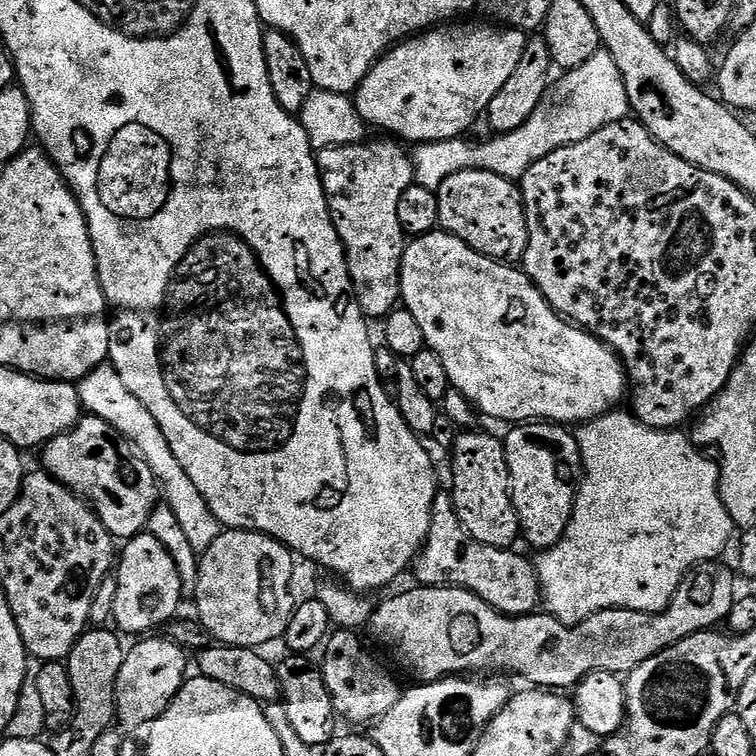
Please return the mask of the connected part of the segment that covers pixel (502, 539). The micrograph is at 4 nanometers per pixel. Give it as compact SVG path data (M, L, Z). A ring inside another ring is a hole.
M464 430L457 435L450 447L452 453L452 489L450 495L454 502L454 510L462 522L464 529L478 542L495 548L511 549L515 540L521 539L520 519L516 513L516 507L512 501L512 483L510 482L510 470L506 466L504 457L504 441L498 435L491 436L488 432L474 432Z

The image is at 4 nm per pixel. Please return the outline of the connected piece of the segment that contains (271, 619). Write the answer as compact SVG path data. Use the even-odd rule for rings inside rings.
M221 531L218 542L200 556L200 573L194 589L195 615L209 637L230 648L257 650L271 640L279 641L294 607L292 560L289 549L263 532Z

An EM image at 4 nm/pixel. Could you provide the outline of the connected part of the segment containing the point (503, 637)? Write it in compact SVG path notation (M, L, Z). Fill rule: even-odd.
M724 562L695 564L682 578L672 601L660 612L639 612L629 608L602 608L580 624L571 626L547 614L506 616L495 612L482 598L464 588L430 588L412 586L401 596L392 596L375 605L370 629L380 644L385 644L400 659L400 664L420 682L443 680L461 674L484 674L487 668L501 668L516 676L525 676L532 686L544 690L572 690L592 672L633 672L642 662L654 658L662 650L682 642L699 632L723 625L738 595L736 580Z

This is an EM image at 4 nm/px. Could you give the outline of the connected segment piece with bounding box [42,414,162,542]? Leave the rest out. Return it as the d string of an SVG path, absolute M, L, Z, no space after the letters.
M91 414L81 415L80 421L68 432L63 432L43 445L44 452L43 471L47 472L53 480L64 484L71 492L76 493L86 501L98 514L102 526L113 538L120 542L127 542L141 535L147 529L150 514L161 503L162 489L160 483L154 478L154 470L146 466L135 446L125 436L118 434L114 426L102 422L102 418Z

